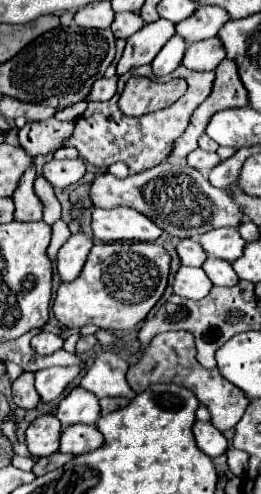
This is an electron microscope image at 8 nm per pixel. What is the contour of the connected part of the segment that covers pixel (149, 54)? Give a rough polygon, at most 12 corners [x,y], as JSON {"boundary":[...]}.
{"boundary":[[166,19],[144,25],[126,41],[116,75],[148,65],[176,33]]}

